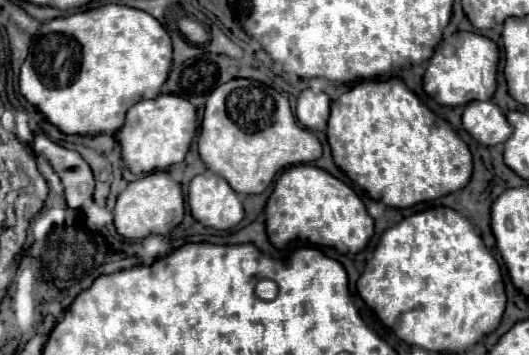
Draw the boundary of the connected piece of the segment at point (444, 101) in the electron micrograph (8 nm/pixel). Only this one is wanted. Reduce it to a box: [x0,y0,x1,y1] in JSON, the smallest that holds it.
[423,31,499,105]

